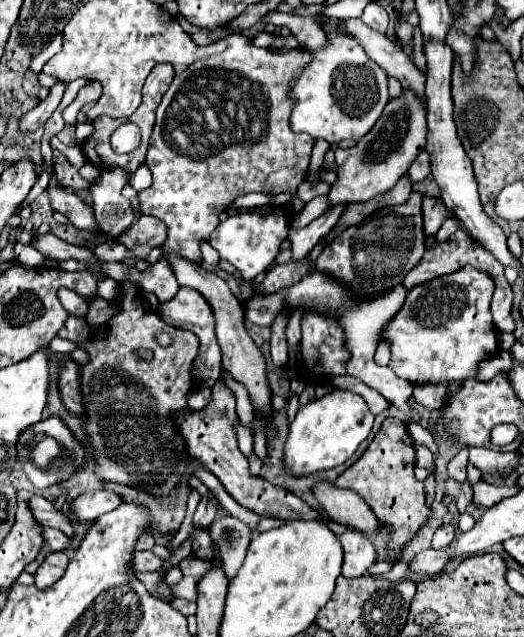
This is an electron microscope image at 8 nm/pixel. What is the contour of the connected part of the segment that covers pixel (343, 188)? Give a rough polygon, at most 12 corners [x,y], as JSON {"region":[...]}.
{"region":[[411,90],[375,130],[335,150],[327,200],[367,202],[425,150],[427,114]]}

